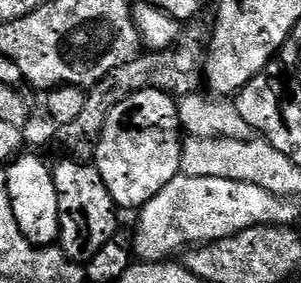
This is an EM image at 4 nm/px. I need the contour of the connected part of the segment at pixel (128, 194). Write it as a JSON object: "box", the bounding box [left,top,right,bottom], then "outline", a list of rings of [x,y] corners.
{"box":[92,88,184,211],"outline":[[[149,88],[135,89],[123,97],[126,98],[123,101],[121,98],[106,114],[106,122],[98,137],[92,161],[119,210],[134,209],[133,211],[138,211],[152,199],[156,199],[156,195],[160,195],[160,191],[164,191],[164,187],[168,187],[168,183],[172,183],[172,179],[176,179],[183,172],[184,134],[182,120],[178,114],[179,102],[171,94],[162,89]]]}

